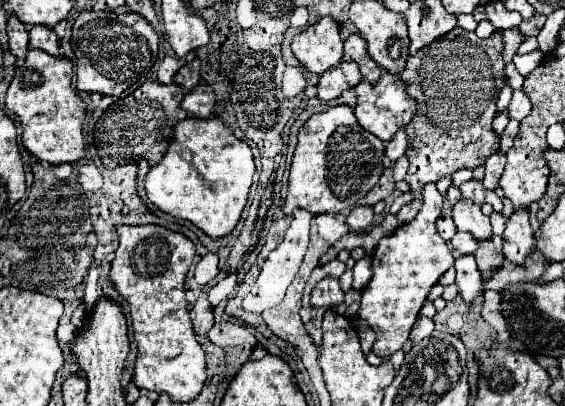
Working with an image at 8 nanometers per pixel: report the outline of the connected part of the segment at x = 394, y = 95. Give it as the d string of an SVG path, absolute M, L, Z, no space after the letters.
M386 78L378 84L360 82L358 86L354 86L354 92L358 98L354 112L360 126L378 136L380 140L390 140L400 128L404 128L412 120L416 112L416 102L406 94L406 84L400 78Z

